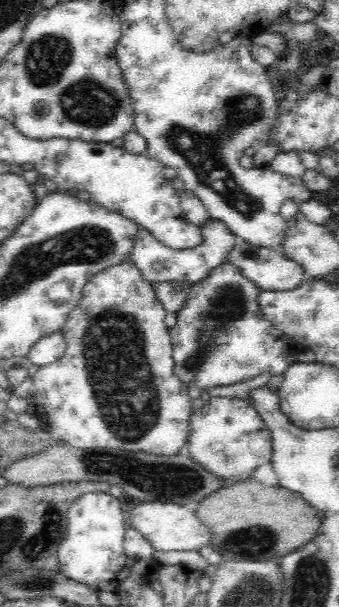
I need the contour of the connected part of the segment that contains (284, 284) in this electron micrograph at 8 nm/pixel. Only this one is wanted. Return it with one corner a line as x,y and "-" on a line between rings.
237,239
228,260
241,269
262,292
289,292
306,280
303,267
291,260
282,248
257,248

